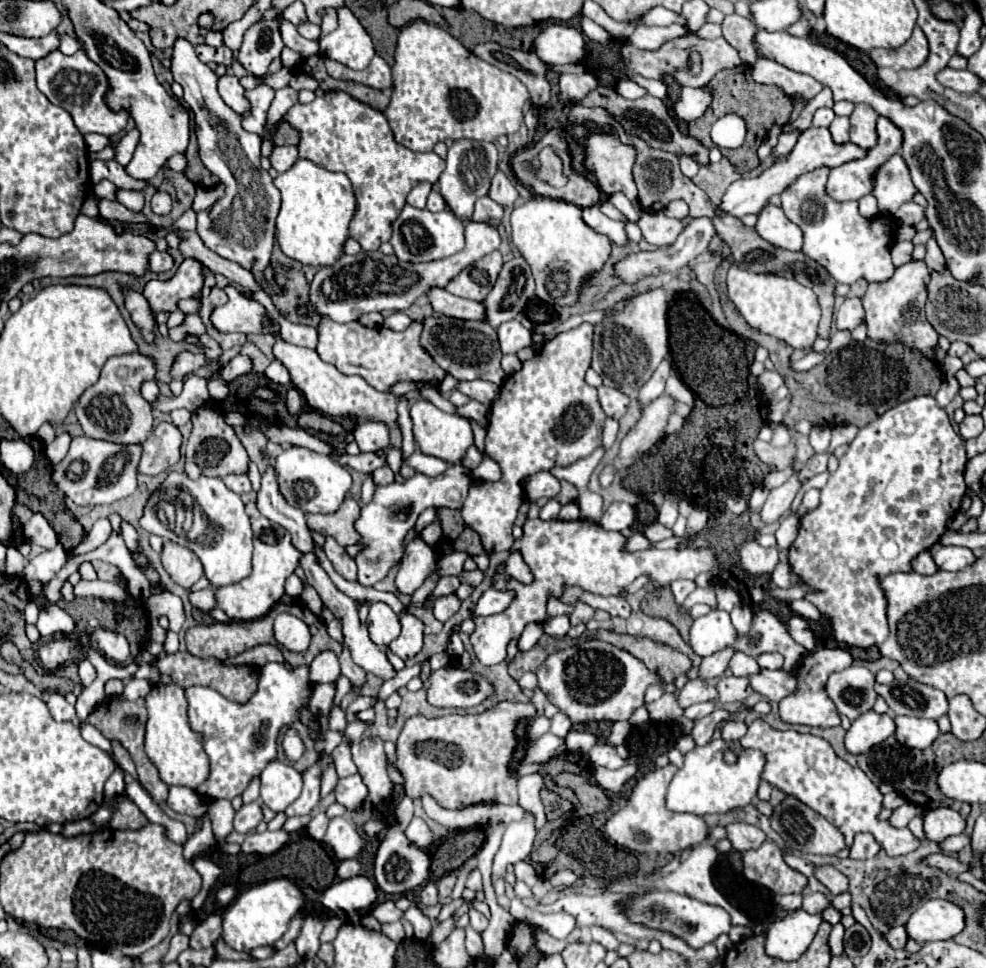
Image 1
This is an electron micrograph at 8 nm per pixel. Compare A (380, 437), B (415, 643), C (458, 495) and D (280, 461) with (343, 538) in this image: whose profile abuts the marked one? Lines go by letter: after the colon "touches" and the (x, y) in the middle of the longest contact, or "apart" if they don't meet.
A: apart
B: apart
C: touches (355, 526)
D: touches (328, 513)

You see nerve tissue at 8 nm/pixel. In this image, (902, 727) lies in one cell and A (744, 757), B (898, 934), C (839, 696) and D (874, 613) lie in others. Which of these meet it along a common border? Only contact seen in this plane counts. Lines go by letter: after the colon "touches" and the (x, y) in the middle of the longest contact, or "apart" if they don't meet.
A: apart
B: apart
C: apart
D: apart

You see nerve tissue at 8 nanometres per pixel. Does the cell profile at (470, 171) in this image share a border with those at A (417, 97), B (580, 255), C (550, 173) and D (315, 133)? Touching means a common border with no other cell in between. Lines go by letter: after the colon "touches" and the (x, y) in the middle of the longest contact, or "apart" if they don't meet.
A: touches (473, 139)
B: apart
C: apart
D: touches (442, 171)

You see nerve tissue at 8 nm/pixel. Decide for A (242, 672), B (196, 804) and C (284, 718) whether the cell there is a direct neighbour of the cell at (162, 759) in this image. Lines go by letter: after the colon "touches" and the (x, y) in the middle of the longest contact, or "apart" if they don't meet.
A: touches (178, 685)
B: touches (185, 786)
C: touches (202, 739)

